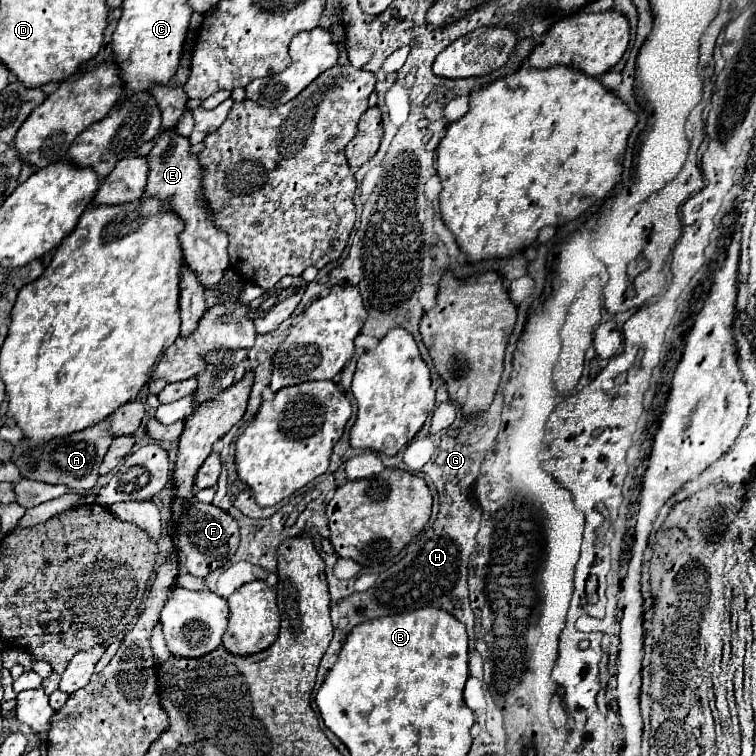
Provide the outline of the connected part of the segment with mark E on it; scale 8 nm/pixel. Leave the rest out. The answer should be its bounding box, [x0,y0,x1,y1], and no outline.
[144,130,228,288]

